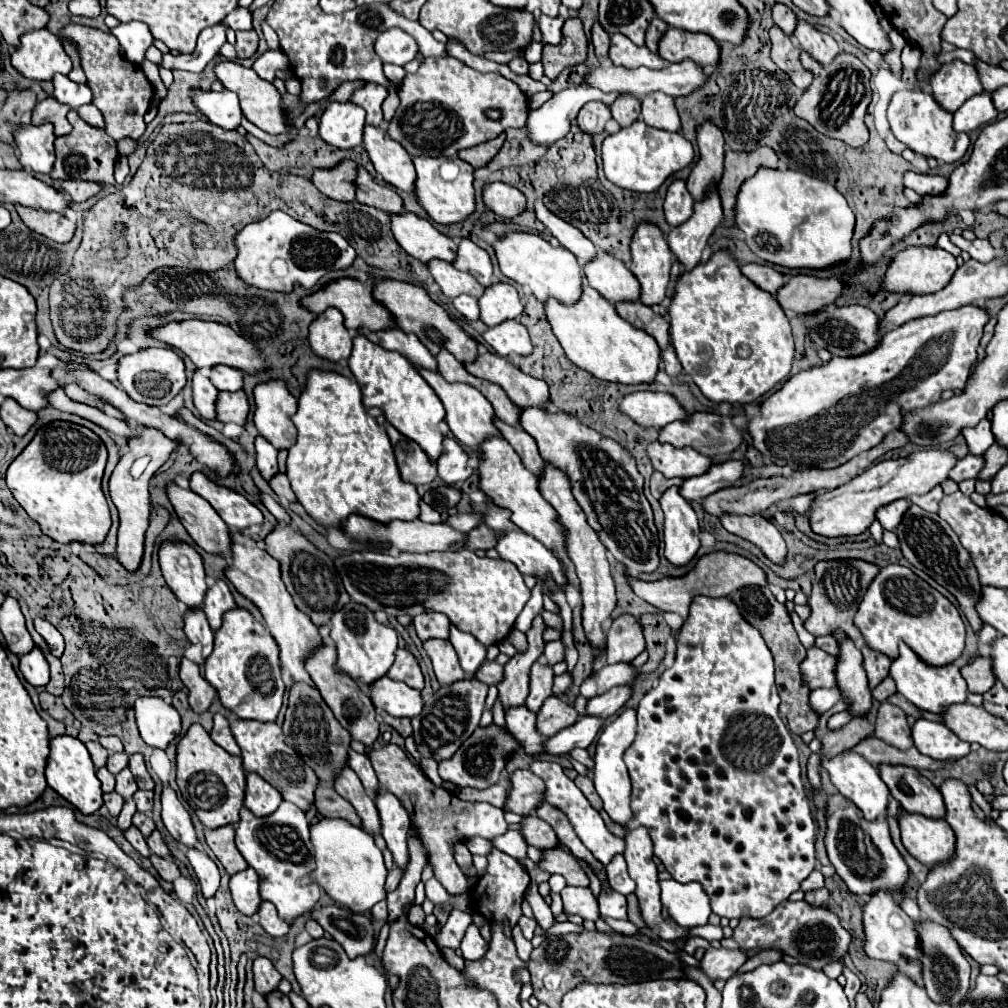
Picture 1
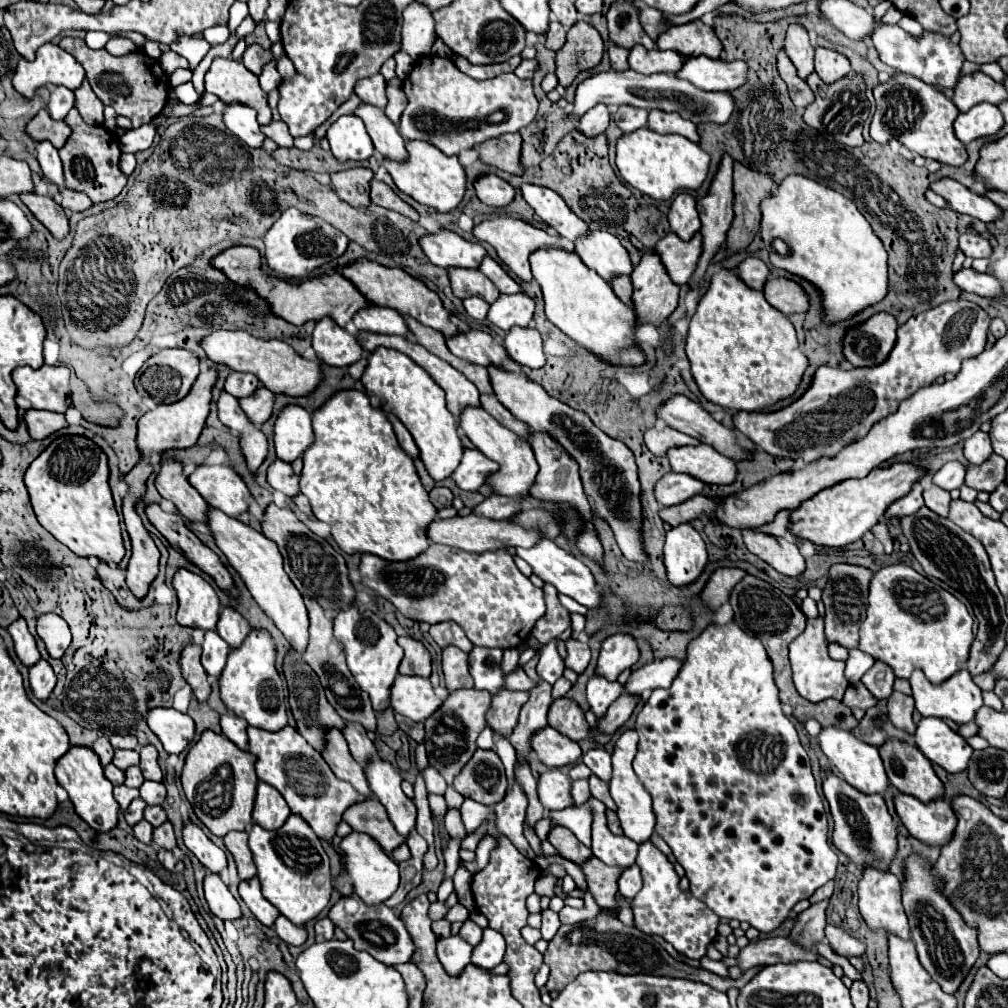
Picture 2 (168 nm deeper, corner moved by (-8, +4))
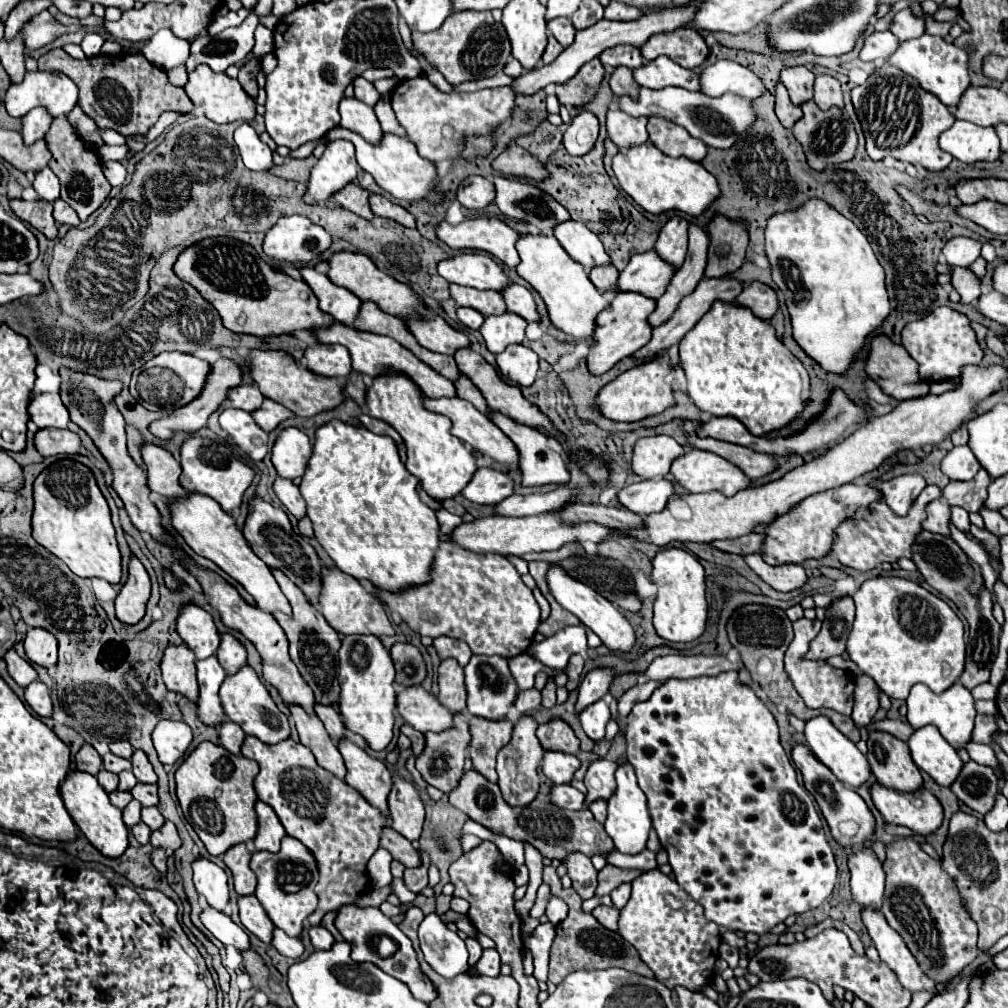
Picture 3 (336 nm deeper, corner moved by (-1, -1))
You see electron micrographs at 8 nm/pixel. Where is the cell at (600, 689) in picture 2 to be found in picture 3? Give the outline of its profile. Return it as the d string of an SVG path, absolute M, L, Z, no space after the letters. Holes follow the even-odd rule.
M600 699L598 703L592 703L590 707L586 707L580 713L580 721L582 721L582 729L584 733L592 739L592 741L602 741L604 739L604 731L606 731L606 723L610 721L610 709L606 705L604 699Z

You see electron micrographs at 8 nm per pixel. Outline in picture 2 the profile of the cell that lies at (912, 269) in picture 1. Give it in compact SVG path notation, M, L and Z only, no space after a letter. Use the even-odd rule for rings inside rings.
M959 268L957 272L953 272L953 284L963 292L975 292L985 298L995 298L1003 294L999 282L993 276L977 272L973 268Z

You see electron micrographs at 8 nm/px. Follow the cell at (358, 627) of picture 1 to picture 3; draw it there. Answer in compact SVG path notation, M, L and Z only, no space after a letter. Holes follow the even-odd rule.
M348 635L342 639L340 647L340 671L338 671L338 683L340 683L340 717L342 723L346 723L346 729L364 737L370 749L382 751L388 747L388 743L394 737L394 713L396 713L396 691L392 687L394 683L394 663L390 659L390 653L384 649L378 637L372 635Z

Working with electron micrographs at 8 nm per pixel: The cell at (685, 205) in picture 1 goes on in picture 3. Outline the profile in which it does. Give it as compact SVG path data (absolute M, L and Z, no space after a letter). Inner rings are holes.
M672 217L660 231L654 251L662 261L670 263L676 271L682 267L688 245L688 223L682 217Z

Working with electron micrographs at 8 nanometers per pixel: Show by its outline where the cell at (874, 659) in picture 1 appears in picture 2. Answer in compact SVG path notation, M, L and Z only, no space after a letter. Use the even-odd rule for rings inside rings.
M875 662L865 676L861 678L861 682L871 690L871 694L875 698L889 698L893 692L893 682L895 682L895 674L893 670L889 670L889 666L885 666L883 662Z

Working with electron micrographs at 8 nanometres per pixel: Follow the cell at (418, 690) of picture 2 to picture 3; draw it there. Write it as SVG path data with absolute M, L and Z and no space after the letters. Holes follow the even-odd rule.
M408 687L398 695L398 713L420 733L442 733L454 727L454 713L422 687Z

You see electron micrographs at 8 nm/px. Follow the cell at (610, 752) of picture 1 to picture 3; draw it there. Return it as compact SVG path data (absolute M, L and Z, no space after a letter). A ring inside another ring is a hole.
M630 763L620 765L616 771L616 793L608 799L608 819L606 819L606 833L612 837L616 849L620 853L628 853L628 855L636 855L640 851L646 849L646 841L648 841L648 831L652 827L650 821L650 813L648 813L648 805L646 805L646 795L644 791L638 787L634 769L630 767Z

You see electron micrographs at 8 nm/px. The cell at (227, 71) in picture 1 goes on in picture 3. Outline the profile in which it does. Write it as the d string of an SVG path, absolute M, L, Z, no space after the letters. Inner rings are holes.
M198 65L188 73L184 91L194 107L200 107L204 115L214 123L232 123L232 121L250 121L256 117L256 101L246 95L236 79L230 79L226 73L214 73L206 65Z

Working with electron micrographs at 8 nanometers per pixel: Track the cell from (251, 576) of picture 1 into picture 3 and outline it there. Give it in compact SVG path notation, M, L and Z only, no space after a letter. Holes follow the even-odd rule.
M190 493L186 497L174 499L168 507L170 507L170 517L172 517L172 521L170 521L172 527L178 531L178 535L186 541L186 545L196 555L210 559L224 573L228 573L232 579L236 579L256 599L256 603L262 611L268 611L268 613L284 611L286 615L290 615L290 603L284 597L284 593L280 591L268 565L252 553L250 545L246 543L242 531L236 527L234 519L226 511L222 511L222 507L218 507L218 503L214 503L214 499L210 499L208 495Z

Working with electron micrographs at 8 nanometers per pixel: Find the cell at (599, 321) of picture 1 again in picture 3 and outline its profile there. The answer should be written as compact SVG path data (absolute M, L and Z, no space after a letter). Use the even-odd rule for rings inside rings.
M520 235L520 239L516 241L516 249L520 255L516 273L542 295L552 323L568 335L590 337L596 327L596 315L608 307L608 297L592 287L584 267L562 249L554 235Z

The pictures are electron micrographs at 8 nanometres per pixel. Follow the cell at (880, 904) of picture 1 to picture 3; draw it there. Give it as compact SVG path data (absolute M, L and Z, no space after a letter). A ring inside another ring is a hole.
M870 847L854 849L848 857L848 867L854 901L862 907L874 905L880 909L884 897L884 869L876 853Z

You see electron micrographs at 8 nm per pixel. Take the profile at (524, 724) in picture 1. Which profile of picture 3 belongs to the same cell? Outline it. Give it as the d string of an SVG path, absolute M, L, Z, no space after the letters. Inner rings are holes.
M546 751L542 761L544 775L554 783L570 783L574 779L574 773L580 769L580 761L574 755L560 753L560 751Z

